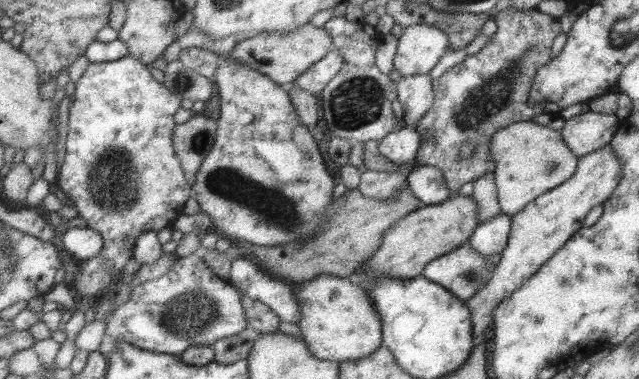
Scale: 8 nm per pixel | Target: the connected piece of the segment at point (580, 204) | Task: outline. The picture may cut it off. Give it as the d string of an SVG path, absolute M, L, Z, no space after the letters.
M609 144L578 158L572 176L560 185L545 191L542 195L528 202L524 209L511 215L511 226L506 240L506 247L500 253L500 261L492 277L471 298L464 300L470 311L472 323L471 336L478 340L482 331L492 327L492 312L500 302L520 288L525 280L536 274L536 271L552 255L564 246L567 239L582 225L582 219L595 205L600 205L614 189L620 179L621 167L616 165L615 155Z

